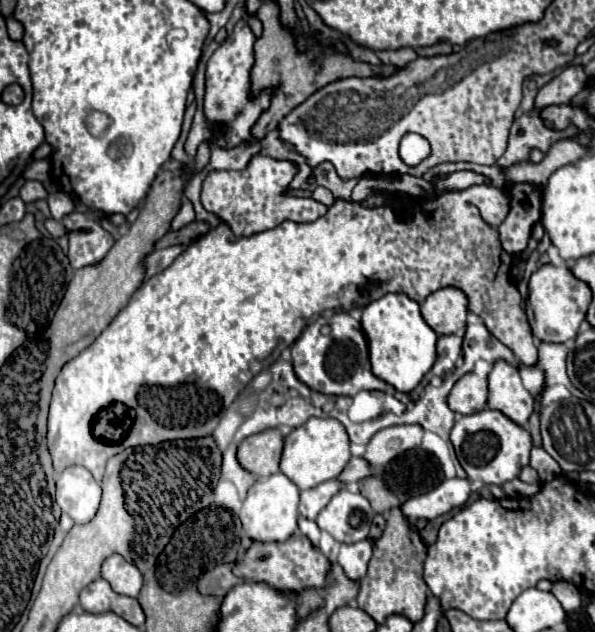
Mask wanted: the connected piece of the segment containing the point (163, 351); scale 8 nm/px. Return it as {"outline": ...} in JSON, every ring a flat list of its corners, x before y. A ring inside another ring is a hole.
{"outline":[[446,193,446,195,436,195,434,199,418,199,410,203,410,211,406,213,406,219,398,219,394,209,390,207,362,207,360,203,354,201,342,201,336,199,336,203,326,211,324,217,318,217,312,223,294,223,294,221,284,221,282,225,268,229,264,233,258,233,254,237,236,237,230,227,226,223,220,223,216,229,212,229,210,233,198,237,196,241,192,241,186,251,182,251,174,263,170,267,166,267,162,273,150,277,148,281,144,281,132,295,130,303,114,317,114,321,98,335,98,339,86,347,82,353,78,353,74,359,70,359,60,375,56,377,56,385,52,391,52,403,50,403,50,417,48,417,48,451,52,455,52,463,54,463,54,473,60,475,66,467,72,465,82,465,86,467,96,481,102,481,104,475,104,467,106,461,118,453,122,453,122,449,128,447,136,447,136,445,156,445,162,441,172,441,172,439,186,439,186,437,204,437,204,435,212,435,216,425,220,423,220,419,224,417,226,409,234,403,234,399,238,397,240,391,244,391,244,387,270,363,276,361,276,357,290,347,298,337,302,327,306,325,308,317,312,317,314,313,322,313,334,307,344,307,346,311,354,309,354,307,366,307,370,301,386,295,386,293,406,293,408,297,414,297,414,301,422,303,430,293,442,289,442,287,458,287,466,293,468,297,468,309,478,313,484,319,484,325,490,329,490,333,494,333,494,337,498,337,514,355,516,359,522,363,522,367,526,369,534,369,538,363,538,347,536,347,536,337,532,335,530,323,526,313,520,307,520,293,510,277,510,269,512,269,512,261,514,257,508,255,500,241,498,241,498,229,490,227,482,217,480,211,472,205,472,203,464,203,464,195,462,193],[416,217,420,217,420,225,416,225]]}

